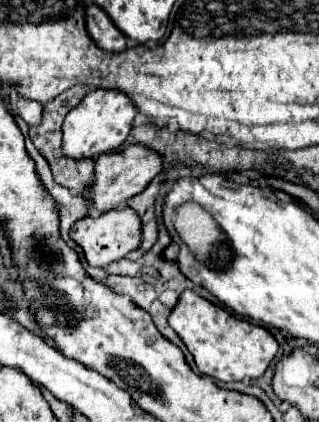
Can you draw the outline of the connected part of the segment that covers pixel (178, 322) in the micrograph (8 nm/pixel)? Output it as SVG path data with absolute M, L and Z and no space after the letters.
M183 290L177 306L169 314L169 326L179 334L187 350L193 354L199 372L221 382L261 378L279 348L269 330L235 318L227 310L217 308L213 302L201 298L193 290Z

